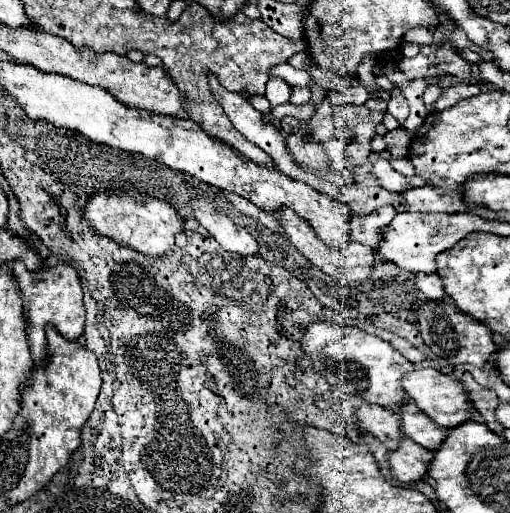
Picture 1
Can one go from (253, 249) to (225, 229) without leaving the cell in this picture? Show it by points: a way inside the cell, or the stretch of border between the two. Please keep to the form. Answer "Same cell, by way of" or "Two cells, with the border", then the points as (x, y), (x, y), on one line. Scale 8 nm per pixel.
Same cell, by way of (247, 251)

